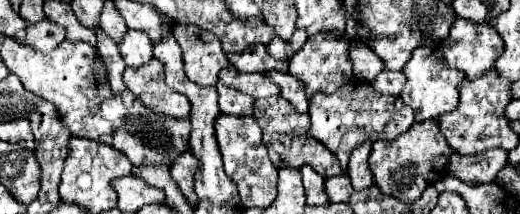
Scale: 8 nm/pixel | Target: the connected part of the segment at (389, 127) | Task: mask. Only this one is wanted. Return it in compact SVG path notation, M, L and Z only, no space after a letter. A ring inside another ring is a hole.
M360 80L348 82L346 86L342 86L342 90L336 90L330 96L314 94L314 98L310 100L308 114L312 122L310 126L312 138L322 142L340 160L342 170L348 168L348 158L354 148L362 146L368 140L370 142L380 138L394 140L400 134L404 134L414 122L414 114L402 102L402 98L378 94L370 82L360 82ZM334 148L342 148L342 150L334 150Z

